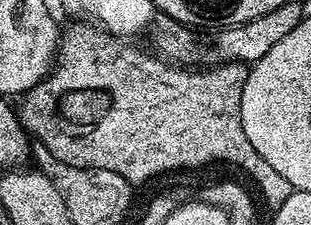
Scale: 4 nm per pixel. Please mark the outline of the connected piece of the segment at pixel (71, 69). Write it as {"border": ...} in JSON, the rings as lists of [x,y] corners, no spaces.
{"border":[[[75,21],[72,23],[75,24],[68,31],[66,28],[62,32],[57,58],[51,68],[51,74],[46,75],[36,87],[25,92],[17,103],[19,119],[28,135],[38,146],[40,143],[52,155],[50,158],[54,162],[85,169],[109,169],[113,173],[121,173],[121,177],[125,177],[132,185],[139,185],[146,179],[155,179],[158,175],[165,174],[166,171],[183,171],[186,167],[203,167],[206,163],[232,163],[233,166],[240,167],[259,186],[260,193],[267,198],[268,208],[280,207],[285,201],[285,197],[291,195],[293,188],[289,185],[289,181],[285,181],[285,177],[281,177],[281,173],[277,173],[277,169],[273,169],[273,165],[269,165],[269,161],[265,161],[261,157],[261,153],[257,153],[257,149],[253,149],[253,145],[249,145],[249,137],[245,137],[245,129],[241,121],[241,97],[243,96],[243,86],[247,80],[248,68],[244,64],[227,61],[219,65],[223,67],[215,67],[212,71],[180,69],[154,54],[151,54],[152,56],[146,55],[139,47],[119,48],[120,40],[116,36],[90,22]]]}

